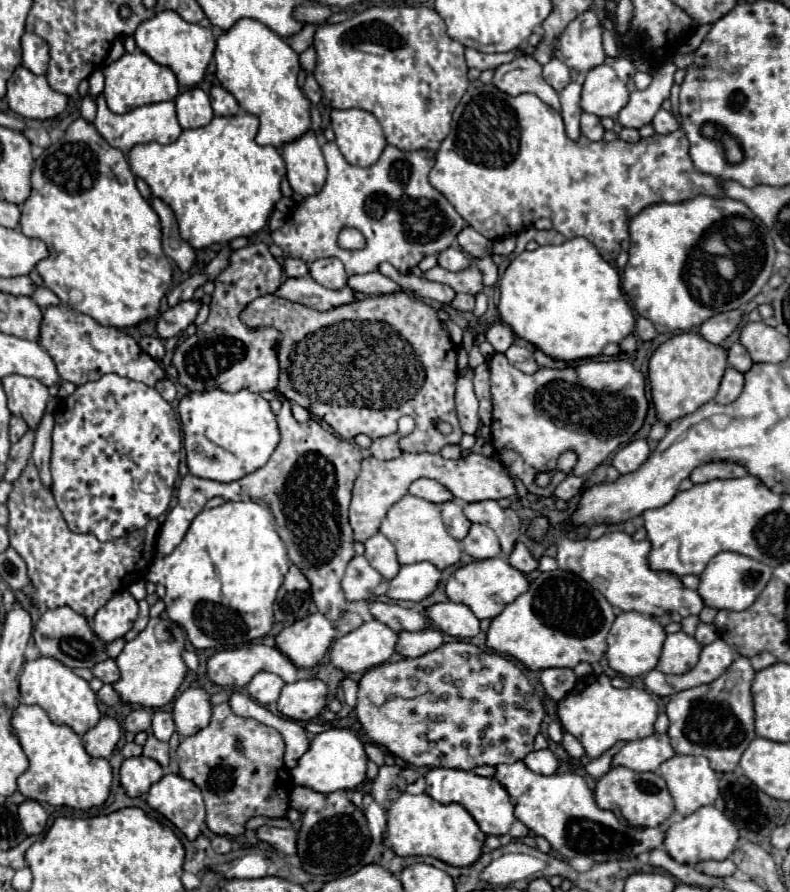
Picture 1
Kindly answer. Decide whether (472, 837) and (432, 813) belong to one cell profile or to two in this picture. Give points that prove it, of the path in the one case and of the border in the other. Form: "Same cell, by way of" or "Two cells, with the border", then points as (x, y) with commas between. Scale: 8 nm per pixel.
Same cell, by way of (447, 835)

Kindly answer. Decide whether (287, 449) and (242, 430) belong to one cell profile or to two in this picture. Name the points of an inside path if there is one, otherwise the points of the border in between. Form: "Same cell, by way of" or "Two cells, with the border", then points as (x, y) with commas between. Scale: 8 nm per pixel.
Two cells, with the border (246, 475), (264, 467), (275, 452), (280, 441), (279, 424), (277, 423), (276, 415)

